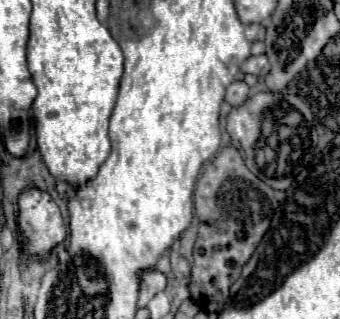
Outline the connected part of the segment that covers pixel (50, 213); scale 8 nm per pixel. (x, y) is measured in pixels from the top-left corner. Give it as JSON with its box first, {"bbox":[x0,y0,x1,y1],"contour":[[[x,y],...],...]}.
{"bbox":[18,190,66,260],"contour":[[[24,190],[18,198],[18,224],[26,238],[26,250],[38,260],[48,258],[50,250],[66,238],[66,228],[56,202],[48,192]]]}

